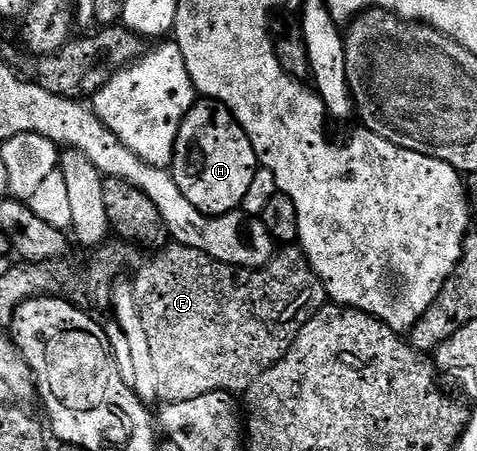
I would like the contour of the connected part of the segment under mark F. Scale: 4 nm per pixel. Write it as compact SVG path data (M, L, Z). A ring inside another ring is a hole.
M172 243L169 249L164 249L153 261L148 261L139 266L140 274L134 277L136 299L140 302L140 314L146 323L146 335L150 335L150 355L154 359L154 371L158 371L160 393L169 397L169 402L189 401L198 399L198 395L207 393L229 392L233 395L243 394L262 376L270 367L274 367L288 353L288 348L302 331L302 327L315 313L320 312L326 304L324 284L320 282L318 274L312 270L308 256L299 247L288 247L285 253L277 252L266 267L259 269L246 269L238 265L227 265L214 259L209 253L195 249L183 243Z

